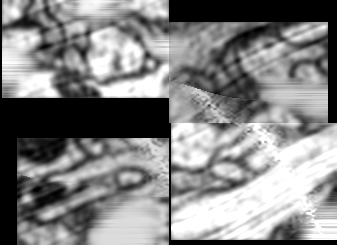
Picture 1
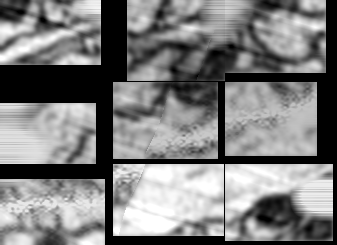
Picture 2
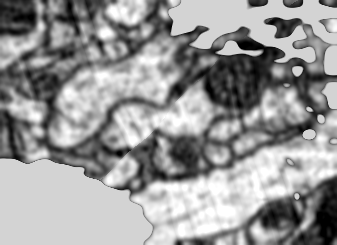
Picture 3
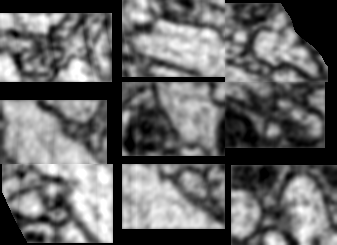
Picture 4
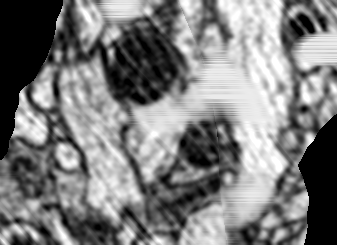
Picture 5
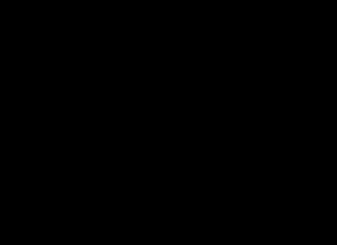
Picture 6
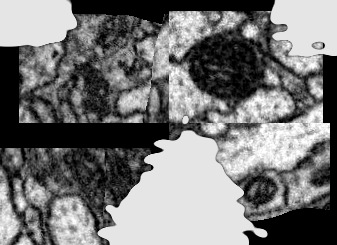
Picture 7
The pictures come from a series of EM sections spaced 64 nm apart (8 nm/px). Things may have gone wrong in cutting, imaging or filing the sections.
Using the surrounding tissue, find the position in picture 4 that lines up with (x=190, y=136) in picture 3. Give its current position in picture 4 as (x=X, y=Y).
(x=167, y=128)

